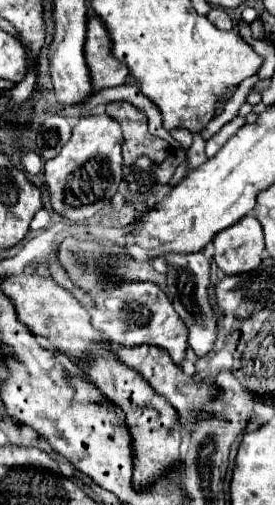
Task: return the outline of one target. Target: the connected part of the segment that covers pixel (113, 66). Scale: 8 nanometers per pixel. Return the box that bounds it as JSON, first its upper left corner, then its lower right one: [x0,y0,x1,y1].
[85,17,129,89]

